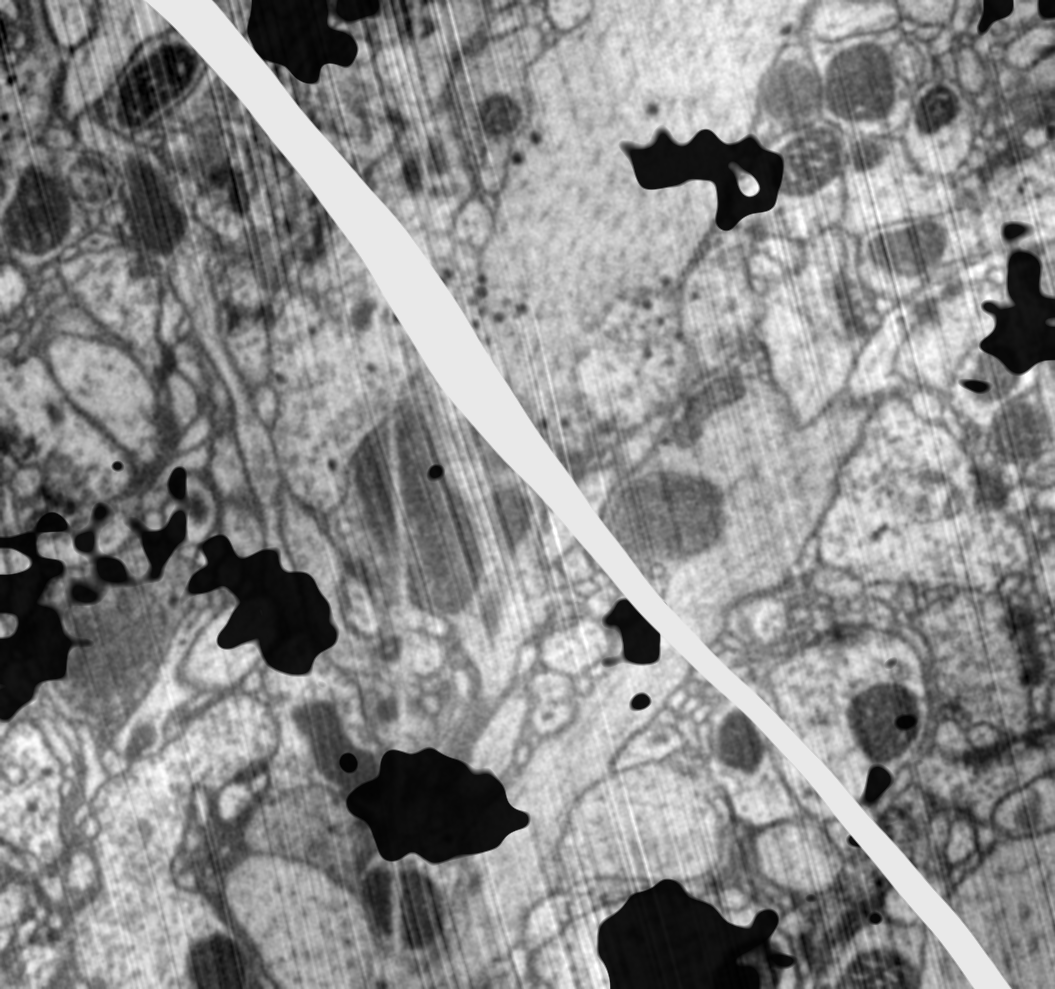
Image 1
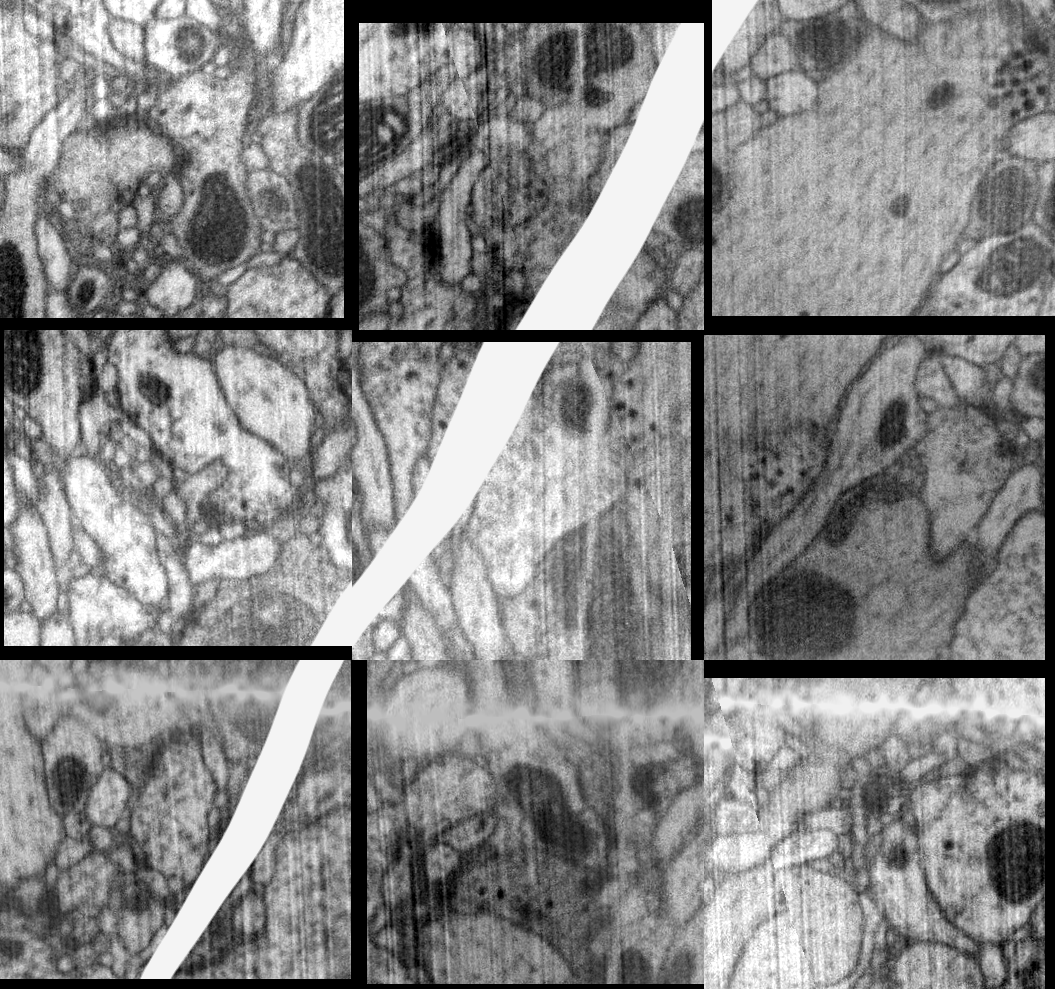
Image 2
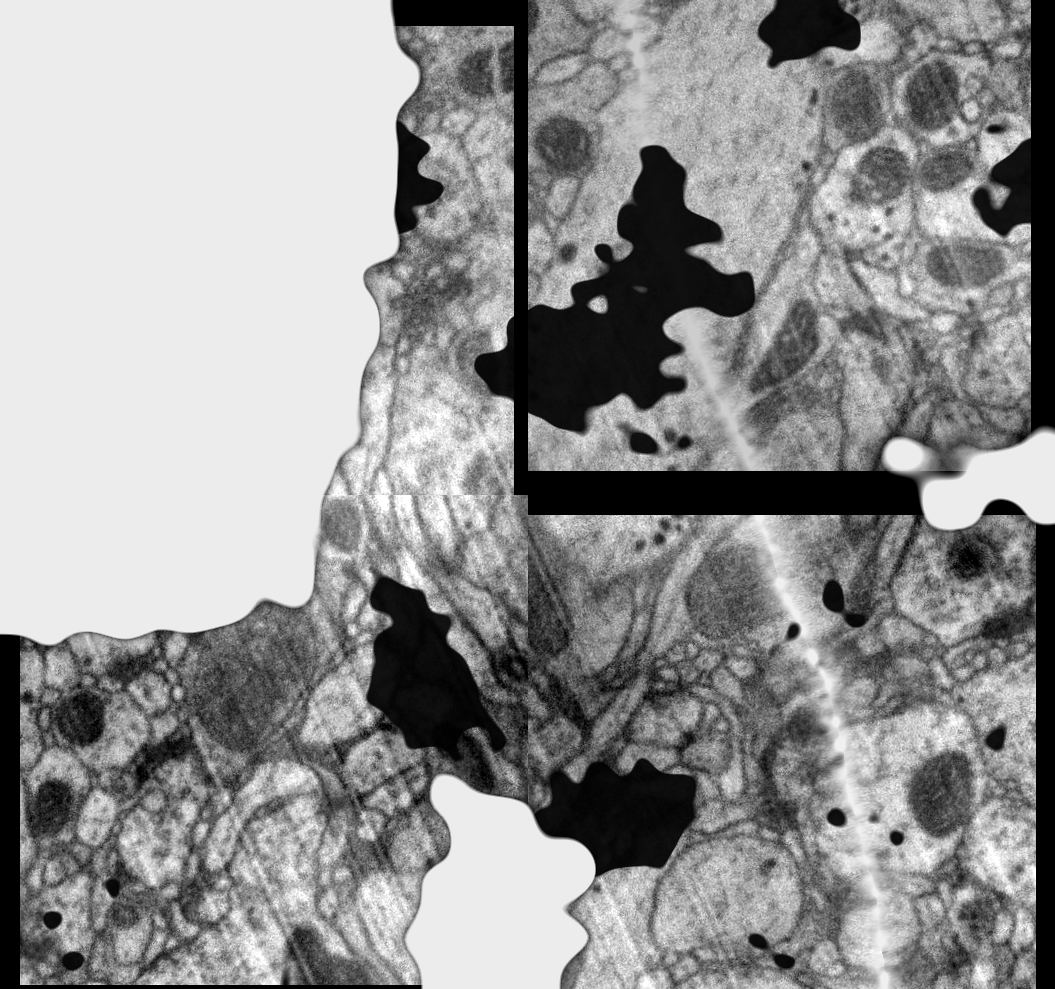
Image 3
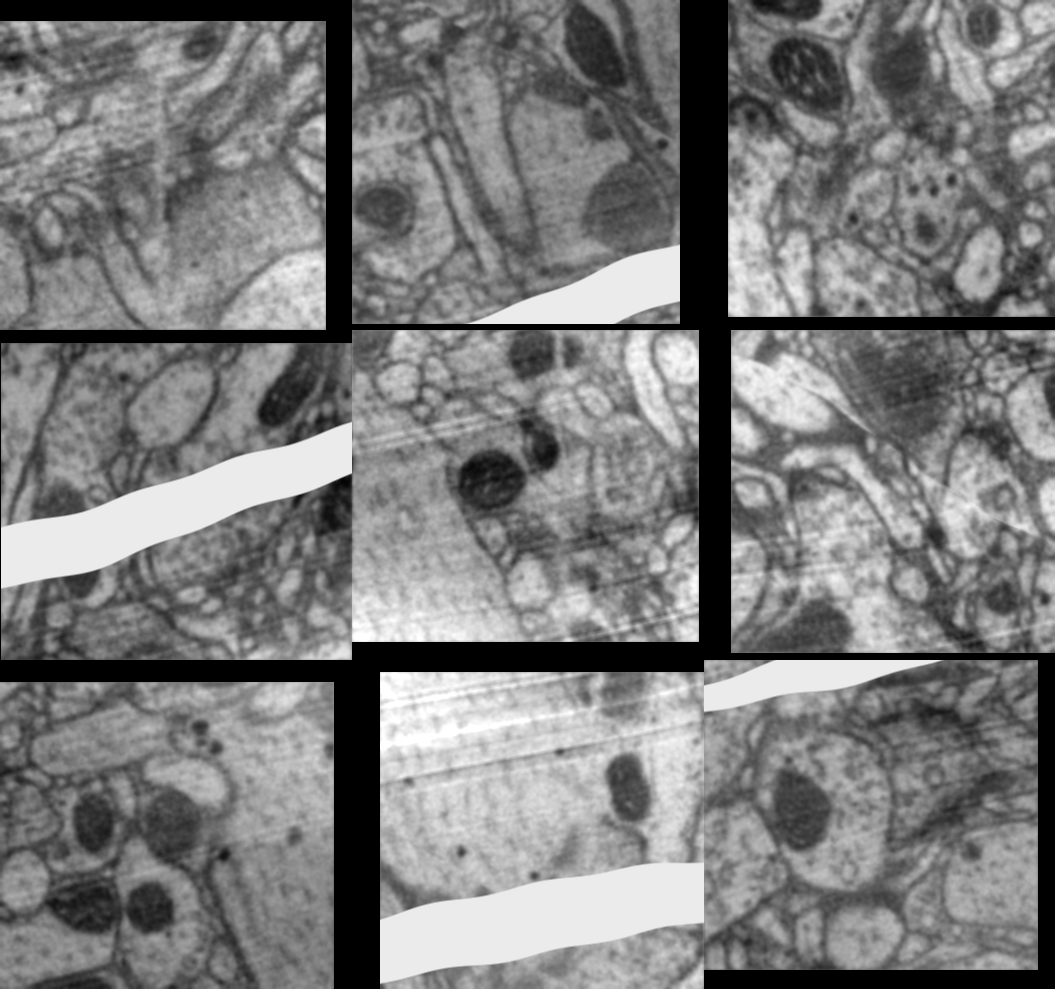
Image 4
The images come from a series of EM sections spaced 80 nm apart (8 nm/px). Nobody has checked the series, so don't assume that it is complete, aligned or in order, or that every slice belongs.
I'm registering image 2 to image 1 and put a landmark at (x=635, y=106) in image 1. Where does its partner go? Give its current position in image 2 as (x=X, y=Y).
(x=843, y=198)

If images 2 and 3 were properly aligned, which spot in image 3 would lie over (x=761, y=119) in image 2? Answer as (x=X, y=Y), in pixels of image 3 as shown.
(x=619, y=75)

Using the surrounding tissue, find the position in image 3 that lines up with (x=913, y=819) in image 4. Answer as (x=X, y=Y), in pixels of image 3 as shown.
(x=824, y=831)

